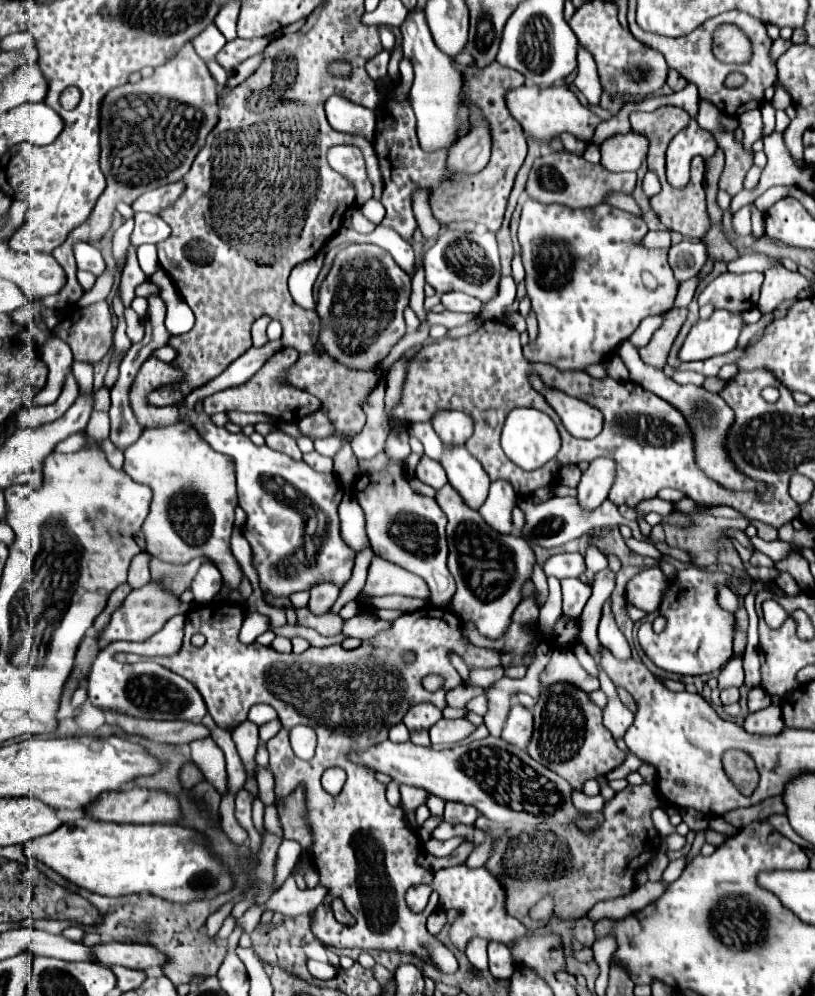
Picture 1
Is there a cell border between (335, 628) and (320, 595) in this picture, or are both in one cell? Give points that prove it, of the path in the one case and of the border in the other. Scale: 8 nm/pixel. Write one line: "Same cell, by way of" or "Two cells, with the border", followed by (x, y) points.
Two cells, with the border (306, 607), (313, 614), (316, 615), (323, 615), (330, 611)

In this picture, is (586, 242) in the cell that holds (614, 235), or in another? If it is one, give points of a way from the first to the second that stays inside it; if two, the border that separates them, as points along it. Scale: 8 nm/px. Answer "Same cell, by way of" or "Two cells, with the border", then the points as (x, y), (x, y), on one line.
Same cell, by way of (600, 239)

